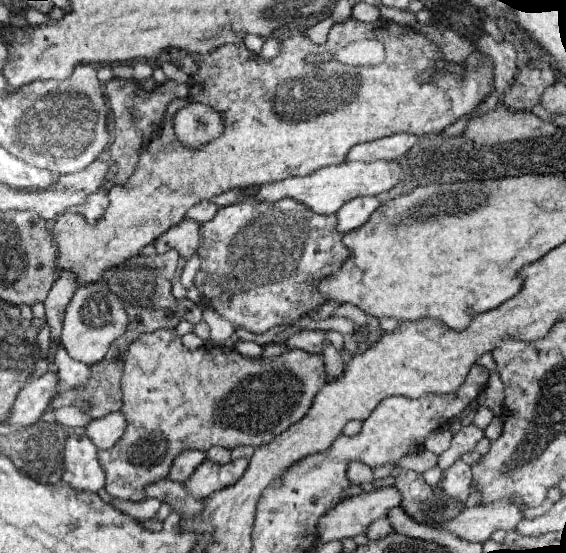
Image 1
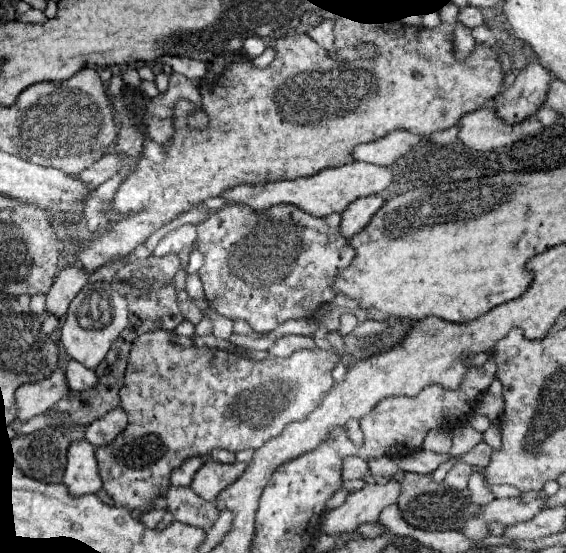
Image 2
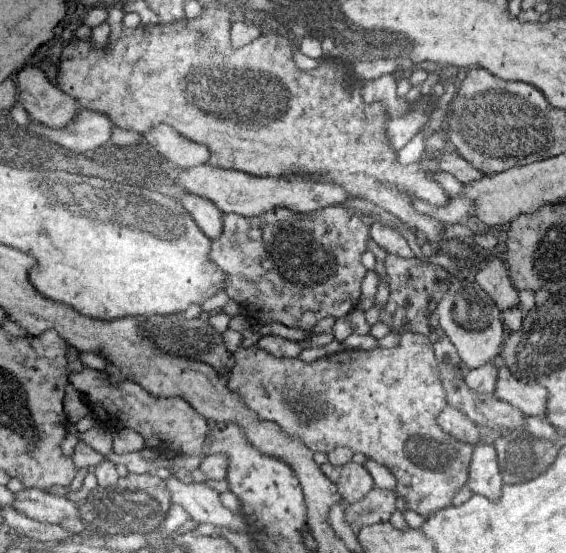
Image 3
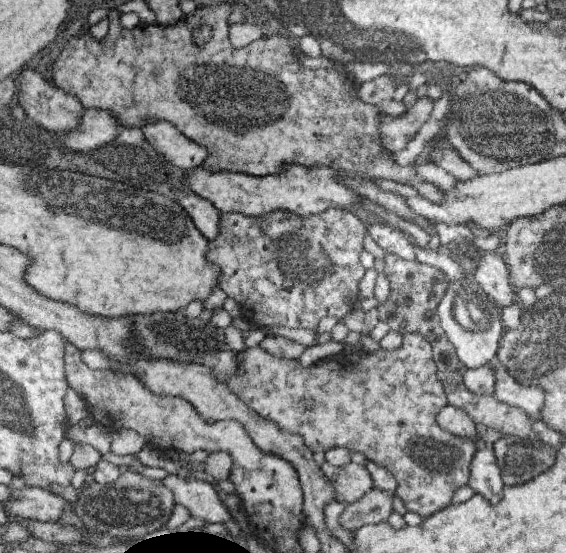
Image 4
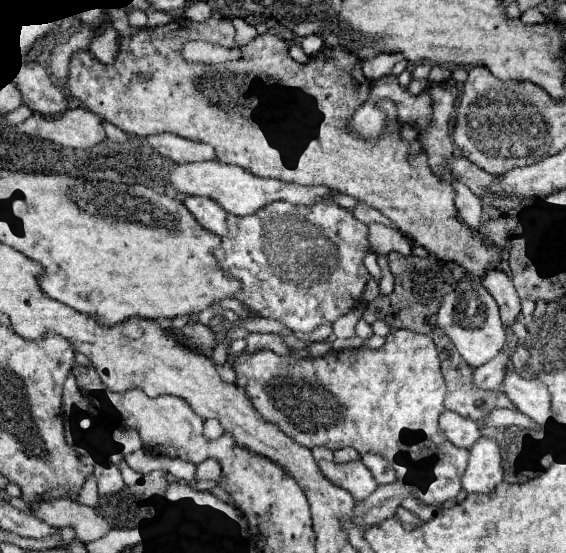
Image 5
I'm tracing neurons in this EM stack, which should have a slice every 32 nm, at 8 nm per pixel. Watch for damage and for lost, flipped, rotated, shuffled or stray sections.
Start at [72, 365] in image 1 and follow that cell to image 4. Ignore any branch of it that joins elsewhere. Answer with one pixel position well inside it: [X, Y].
[481, 381]

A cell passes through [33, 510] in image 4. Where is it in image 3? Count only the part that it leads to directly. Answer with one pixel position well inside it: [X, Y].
[38, 505]

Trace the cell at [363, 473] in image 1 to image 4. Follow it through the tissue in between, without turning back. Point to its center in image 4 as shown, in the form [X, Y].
[216, 466]

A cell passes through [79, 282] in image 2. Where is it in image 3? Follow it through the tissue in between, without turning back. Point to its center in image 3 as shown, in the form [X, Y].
[492, 277]

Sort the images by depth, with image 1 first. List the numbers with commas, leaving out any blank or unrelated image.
1, 5, 2, 3, 4

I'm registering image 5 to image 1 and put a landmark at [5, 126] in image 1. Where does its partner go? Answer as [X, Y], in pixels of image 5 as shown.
[560, 126]

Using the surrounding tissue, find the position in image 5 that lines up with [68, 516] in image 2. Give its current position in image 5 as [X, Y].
[497, 516]

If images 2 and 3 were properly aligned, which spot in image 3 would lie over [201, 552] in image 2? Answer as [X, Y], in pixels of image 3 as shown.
[364, 552]

